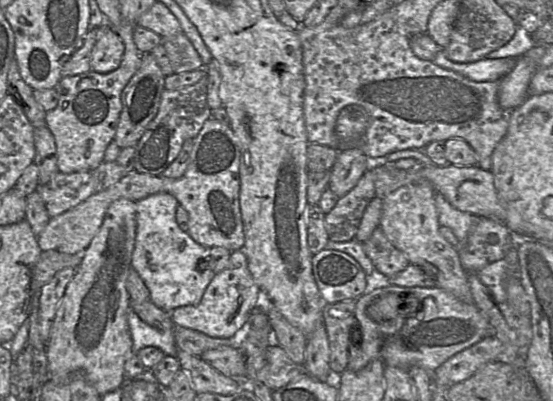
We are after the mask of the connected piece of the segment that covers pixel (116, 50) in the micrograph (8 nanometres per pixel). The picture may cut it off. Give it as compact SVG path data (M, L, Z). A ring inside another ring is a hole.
M109 25L100 26L91 52L91 70L100 74L116 70L121 64L124 51L124 43L118 34Z

